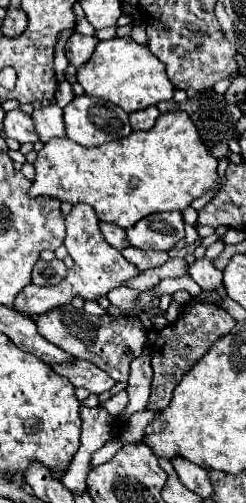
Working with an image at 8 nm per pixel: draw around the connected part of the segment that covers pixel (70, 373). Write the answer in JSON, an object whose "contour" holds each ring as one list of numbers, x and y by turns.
{"contour":[[77,360,77,362,73,362,73,366,61,366,61,370,57,370,57,366,53,366,53,368,61,376,65,376,73,386,83,386,93,394,109,392,115,386,115,380,109,378,109,374,101,372,97,366,93,366,85,360]]}

